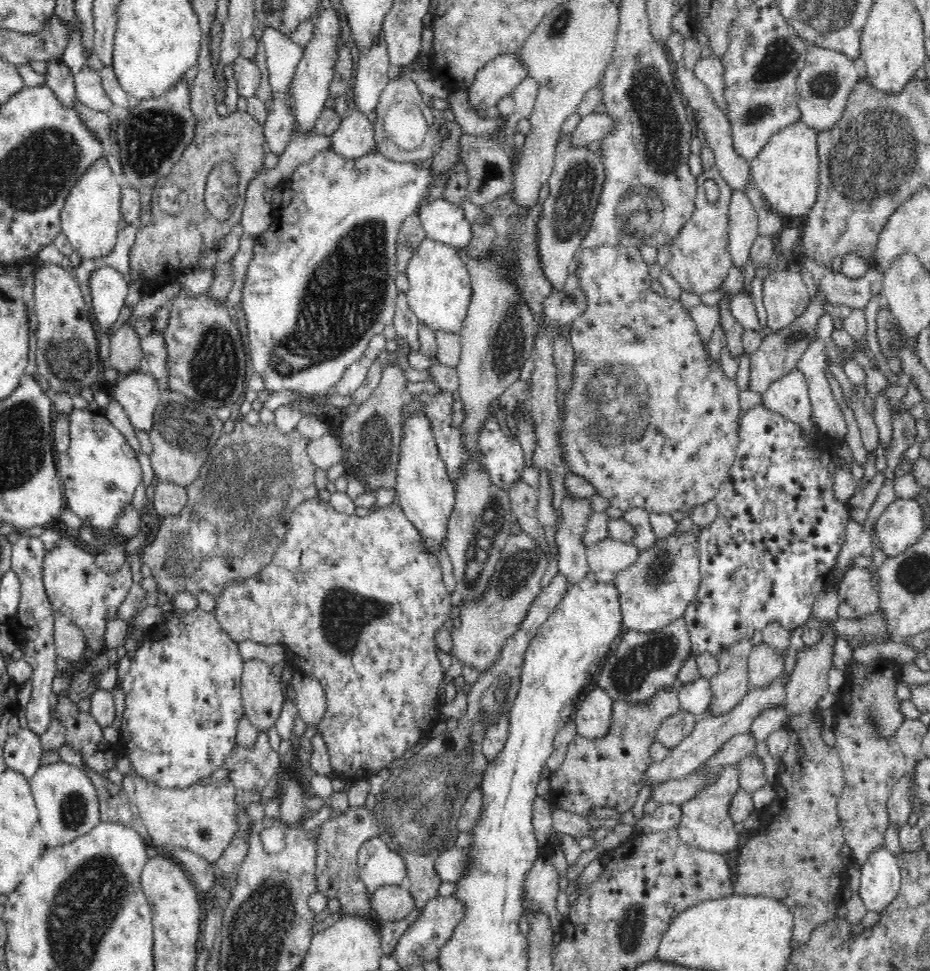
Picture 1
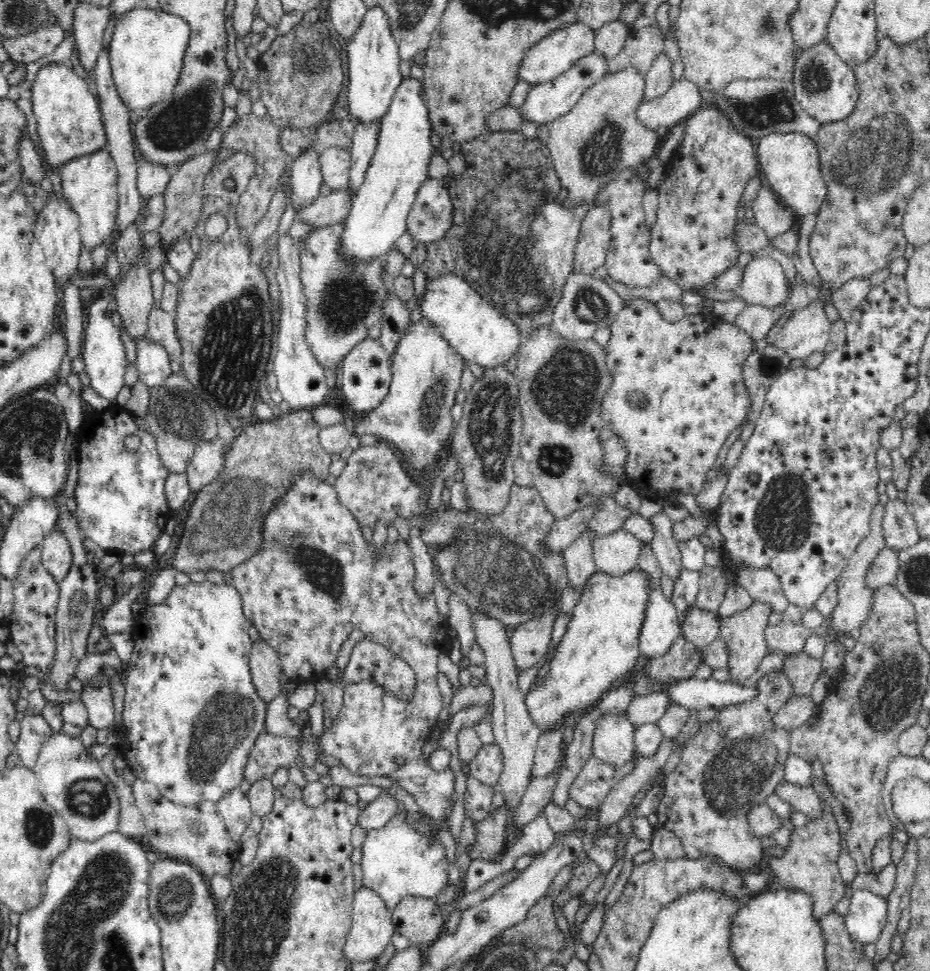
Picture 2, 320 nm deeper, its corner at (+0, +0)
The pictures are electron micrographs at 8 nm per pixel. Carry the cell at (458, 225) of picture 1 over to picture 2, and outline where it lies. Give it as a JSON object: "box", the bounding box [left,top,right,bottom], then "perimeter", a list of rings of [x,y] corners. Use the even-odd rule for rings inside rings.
{"box":[406,177,454,242],"perimeter":[[[428,177],[418,189],[406,228],[418,242],[439,241],[452,226],[454,204],[447,182]]]}

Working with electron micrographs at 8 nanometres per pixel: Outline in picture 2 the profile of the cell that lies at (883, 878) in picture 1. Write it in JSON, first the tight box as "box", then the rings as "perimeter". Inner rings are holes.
{"box":[846,889,888,945],"perimeter":[[[857,889],[850,896],[846,931],[858,945],[875,944],[887,924],[888,900],[870,891]]]}

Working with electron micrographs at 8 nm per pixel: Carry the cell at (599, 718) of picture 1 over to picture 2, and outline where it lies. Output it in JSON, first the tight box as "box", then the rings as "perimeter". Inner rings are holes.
{"box":[594,716,635,765],"perimeter":[[[606,716],[596,722],[594,757],[606,764],[622,765],[631,759],[635,748],[635,728],[627,716]]]}

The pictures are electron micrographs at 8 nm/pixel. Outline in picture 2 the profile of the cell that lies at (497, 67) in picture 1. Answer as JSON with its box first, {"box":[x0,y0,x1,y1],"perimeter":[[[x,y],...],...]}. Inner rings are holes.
{"box":[516,21,595,86],"perimeter":[[[575,21],[564,28],[554,30],[546,35],[540,42],[537,42],[528,52],[518,66],[516,75],[519,82],[526,82],[529,86],[536,86],[554,80],[557,76],[567,72],[578,60],[595,53],[594,38],[595,31],[586,24]]]}

